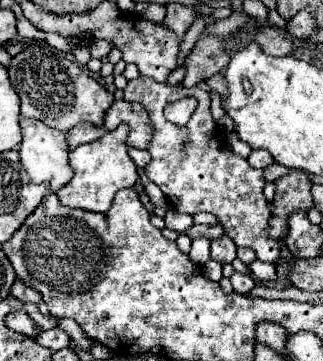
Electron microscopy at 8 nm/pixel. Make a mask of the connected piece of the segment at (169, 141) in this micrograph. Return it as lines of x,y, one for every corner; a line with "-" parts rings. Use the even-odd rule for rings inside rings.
139,76
135,80
129,80
123,90
123,100
135,100
139,102
145,112
149,114
149,122
153,128
151,142
147,146
147,152
151,154
151,162
145,168
145,174
151,182
155,182
169,204
177,212
185,214
197,214
197,212
209,212
219,218
219,224
223,226
225,234
237,244
237,246
249,246
255,250
257,258
261,262
277,262
279,258
279,242
269,238
269,202
263,196
265,178
261,170
255,170
247,164
245,158
223,152
221,140
217,138
215,120
209,112
209,94
199,88
185,88
185,86
169,86
155,82
151,78
-
183,98
197,98
197,108
193,116
189,118
187,126
181,128
173,122
169,122
163,114
165,106
-
183,136
189,136
189,142
183,144

